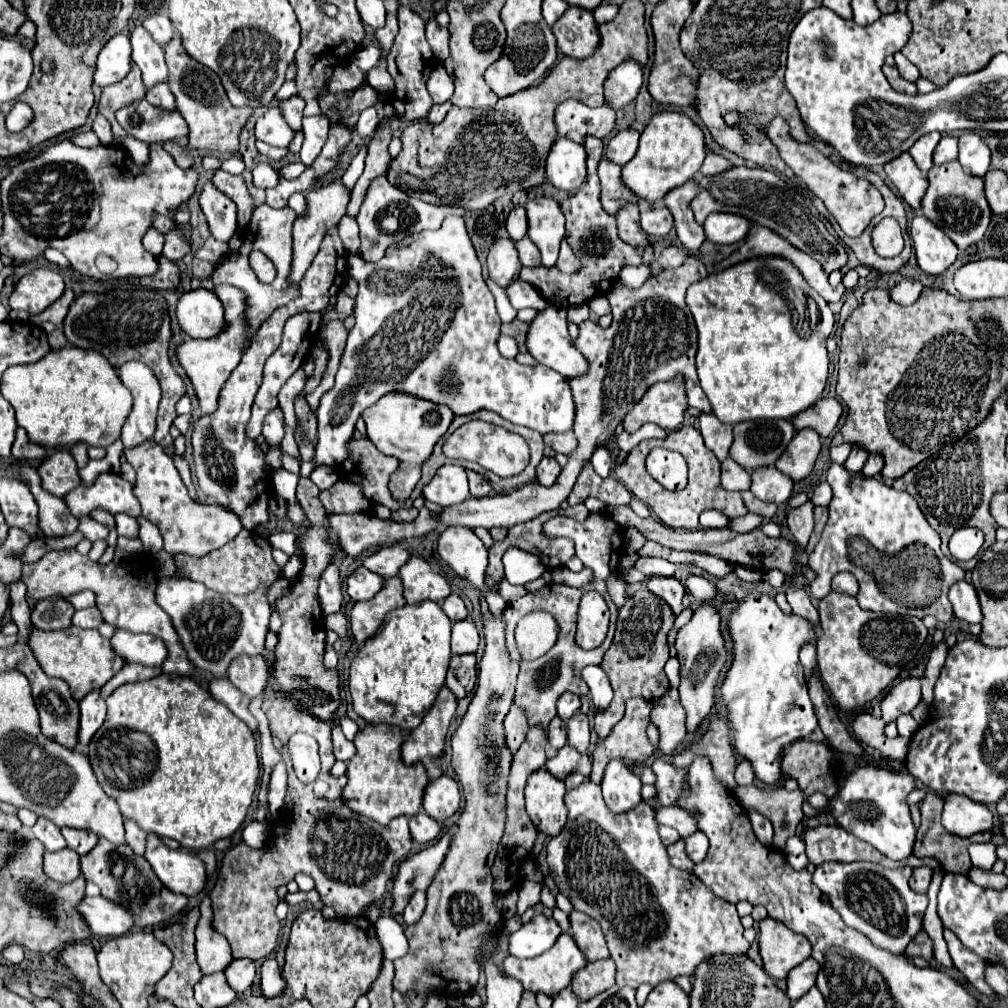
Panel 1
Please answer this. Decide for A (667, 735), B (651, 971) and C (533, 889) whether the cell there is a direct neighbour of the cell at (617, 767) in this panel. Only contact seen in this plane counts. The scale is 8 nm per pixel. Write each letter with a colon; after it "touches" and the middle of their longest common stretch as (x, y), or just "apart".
A: apart
B: touches (607, 806)
C: apart

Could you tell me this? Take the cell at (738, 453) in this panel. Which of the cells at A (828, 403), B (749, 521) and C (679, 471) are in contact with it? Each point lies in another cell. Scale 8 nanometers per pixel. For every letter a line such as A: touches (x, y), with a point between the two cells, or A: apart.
A: touches (792, 425)
B: apart
C: apart

